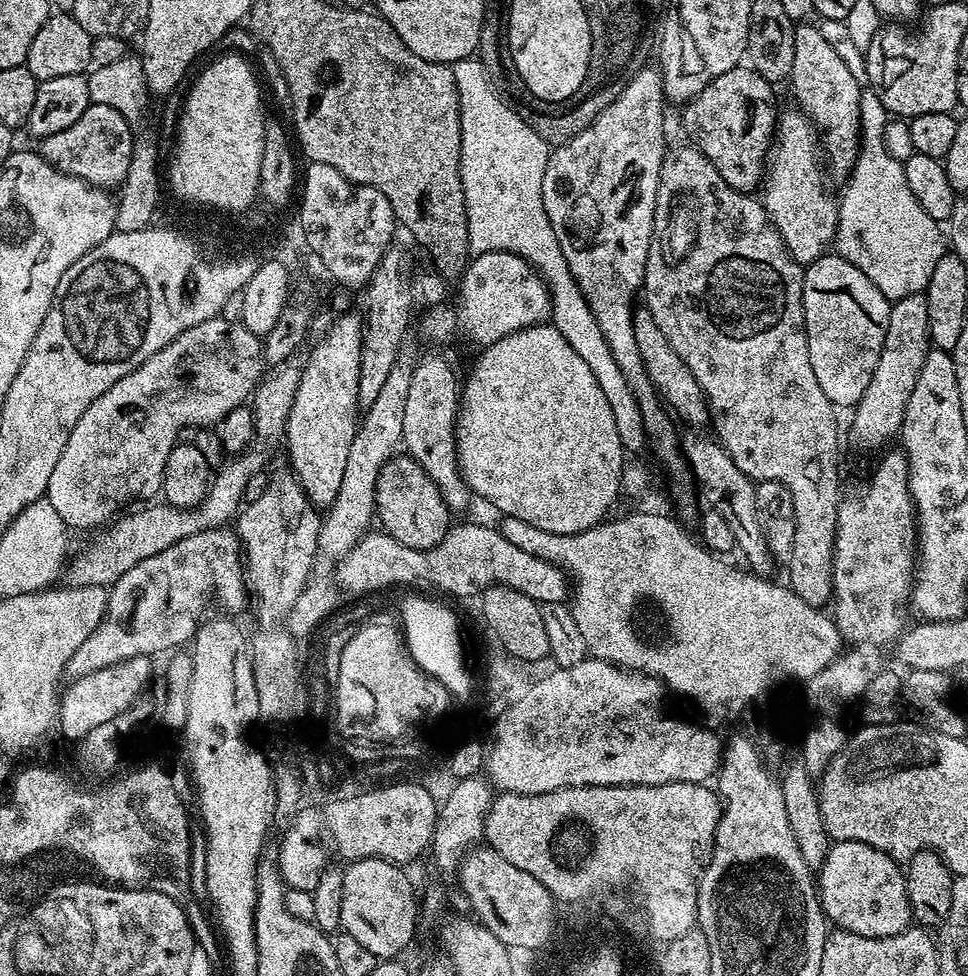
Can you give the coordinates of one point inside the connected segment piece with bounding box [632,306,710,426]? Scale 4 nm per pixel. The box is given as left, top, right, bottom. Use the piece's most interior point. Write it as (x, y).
(679, 390)

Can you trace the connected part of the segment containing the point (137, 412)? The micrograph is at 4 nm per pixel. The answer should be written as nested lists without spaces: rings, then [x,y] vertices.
[[[213,318],[178,334],[178,338],[146,358],[146,362],[142,362],[133,372],[116,380],[114,386],[110,386],[110,390],[106,390],[106,394],[98,397],[86,414],[78,418],[50,473],[46,493],[48,504],[58,510],[69,529],[99,529],[121,511],[119,508],[123,504],[139,496],[152,496],[155,492],[157,495],[164,483],[166,458],[181,439],[180,431],[191,424],[219,425],[235,407],[243,405],[253,395],[253,389],[261,377],[260,364],[261,337],[255,336],[245,324],[235,320]]]

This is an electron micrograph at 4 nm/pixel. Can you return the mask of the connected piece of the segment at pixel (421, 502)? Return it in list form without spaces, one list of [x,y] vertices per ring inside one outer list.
[[[407,454],[393,455],[382,465],[376,482],[375,515],[383,531],[411,548],[433,548],[450,526],[450,509],[439,487]]]

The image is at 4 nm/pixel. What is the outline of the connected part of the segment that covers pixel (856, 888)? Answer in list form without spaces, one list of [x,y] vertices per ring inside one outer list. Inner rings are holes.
[[[842,840],[833,843],[828,849],[823,864],[818,869],[818,875],[820,875],[820,880],[818,876],[818,907],[831,923],[832,920],[836,923],[835,927],[837,929],[845,932],[853,932],[859,936],[897,936],[898,933],[903,932],[905,928],[913,923],[912,907],[908,901],[908,882],[901,865],[893,860],[892,857],[886,855],[886,853],[880,852],[874,846],[866,846],[862,842],[854,842],[853,840]]]

